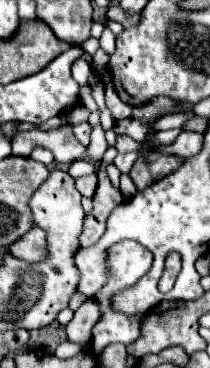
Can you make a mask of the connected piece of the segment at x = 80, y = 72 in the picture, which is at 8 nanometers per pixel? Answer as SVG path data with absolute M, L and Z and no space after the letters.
M77 60L77 64L73 64L71 72L73 72L73 78L75 78L75 82L77 82L79 86L89 84L89 76L91 76L91 68L89 68L89 64L85 64L83 60Z

